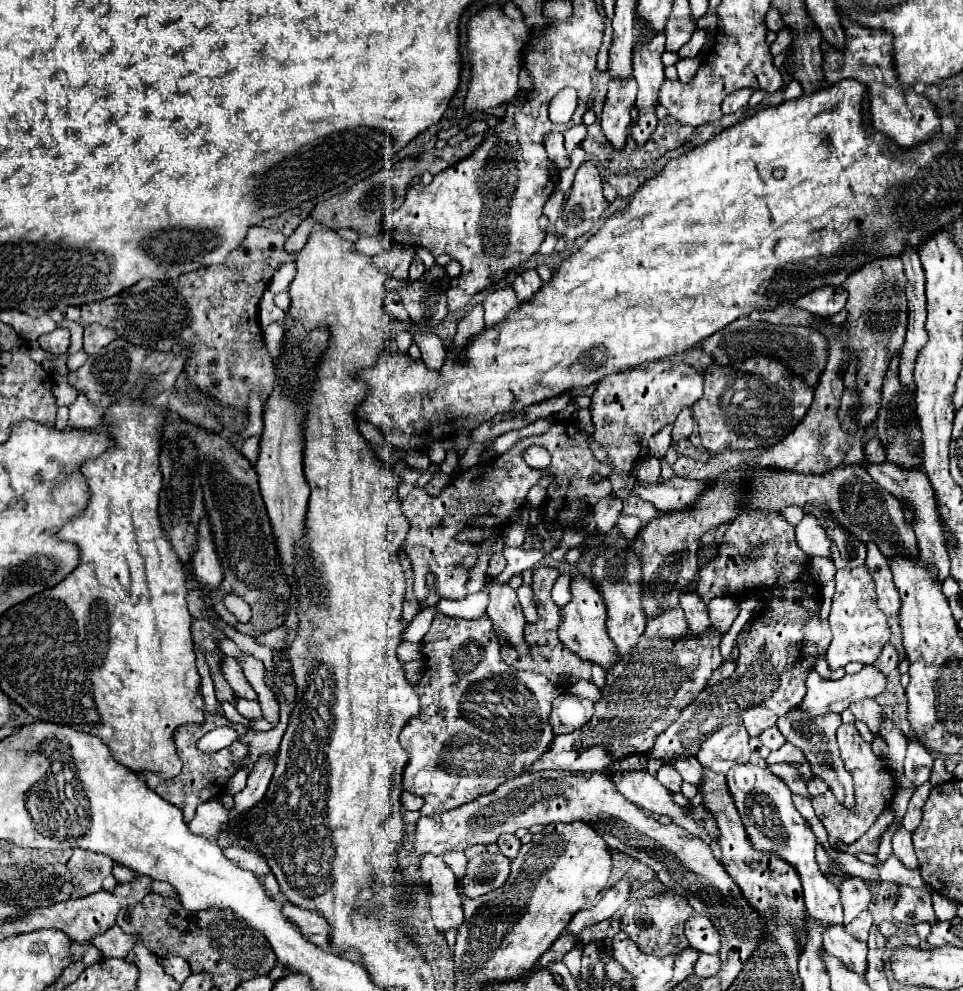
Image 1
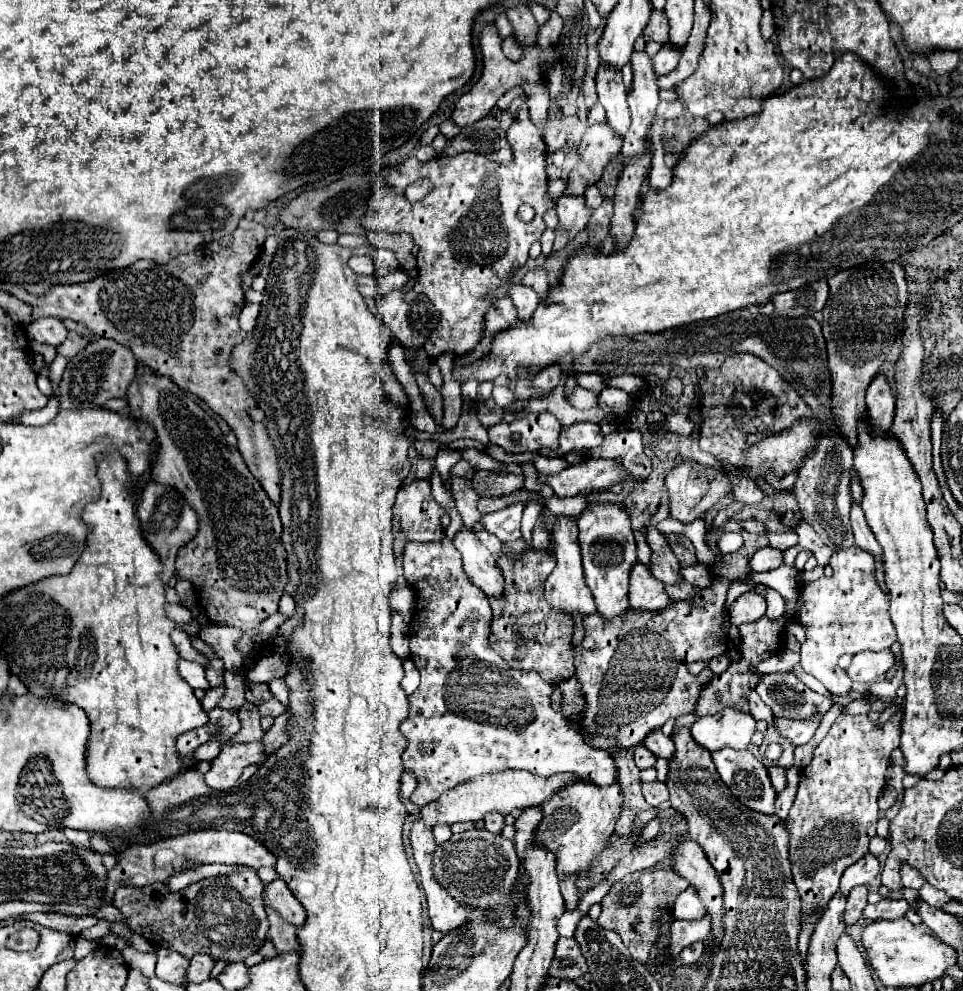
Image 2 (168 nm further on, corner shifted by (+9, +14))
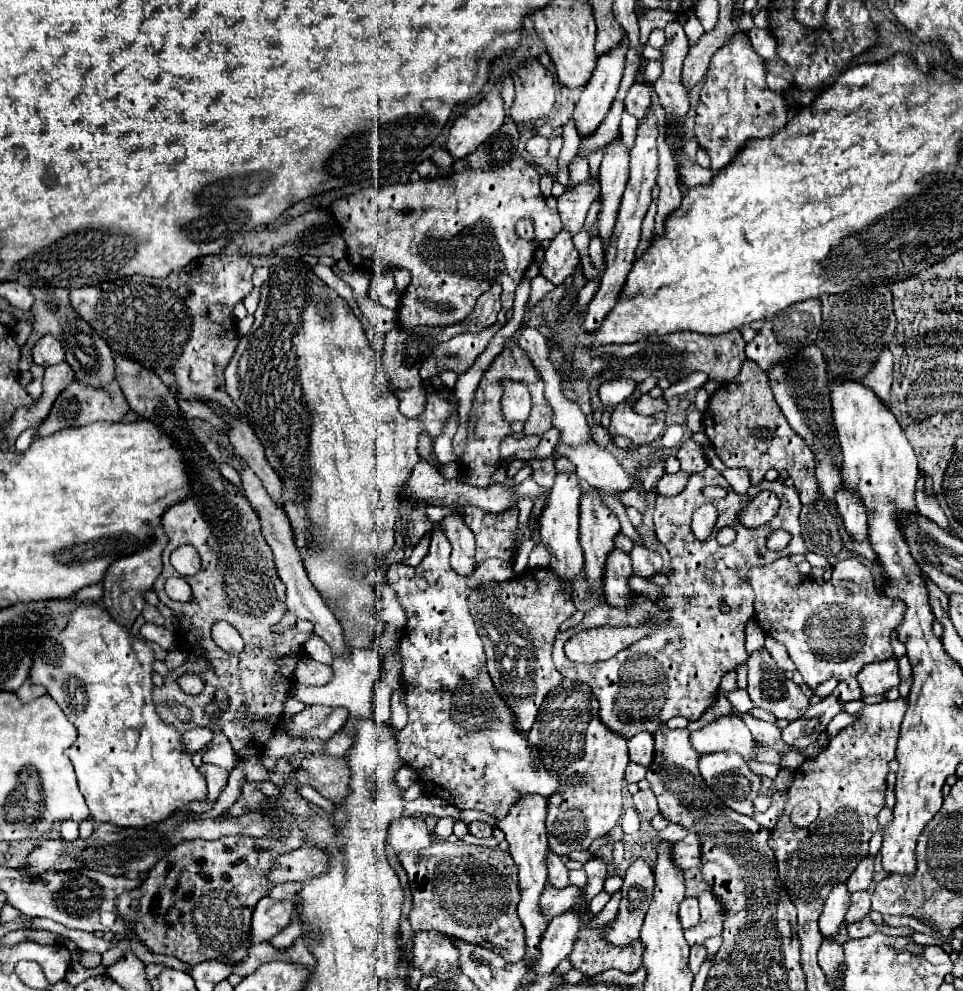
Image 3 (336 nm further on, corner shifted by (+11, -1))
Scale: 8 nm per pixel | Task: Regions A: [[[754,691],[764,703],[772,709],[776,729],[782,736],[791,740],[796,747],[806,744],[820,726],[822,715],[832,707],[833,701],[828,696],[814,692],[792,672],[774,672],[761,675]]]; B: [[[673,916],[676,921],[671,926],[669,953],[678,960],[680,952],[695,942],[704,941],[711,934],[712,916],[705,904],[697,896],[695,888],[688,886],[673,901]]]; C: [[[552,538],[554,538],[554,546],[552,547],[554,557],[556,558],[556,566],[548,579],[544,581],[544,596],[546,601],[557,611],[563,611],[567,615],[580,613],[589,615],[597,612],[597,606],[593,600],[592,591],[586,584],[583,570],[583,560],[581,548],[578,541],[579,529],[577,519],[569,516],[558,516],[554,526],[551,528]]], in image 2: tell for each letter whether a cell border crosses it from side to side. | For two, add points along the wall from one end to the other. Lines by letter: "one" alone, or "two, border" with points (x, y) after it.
A: two, border (821, 715), (813, 714), (809, 718), (802, 719), (786, 718), (784, 716), (777, 717)
B: two, border (706, 913), (698, 918), (677, 919)
C: one

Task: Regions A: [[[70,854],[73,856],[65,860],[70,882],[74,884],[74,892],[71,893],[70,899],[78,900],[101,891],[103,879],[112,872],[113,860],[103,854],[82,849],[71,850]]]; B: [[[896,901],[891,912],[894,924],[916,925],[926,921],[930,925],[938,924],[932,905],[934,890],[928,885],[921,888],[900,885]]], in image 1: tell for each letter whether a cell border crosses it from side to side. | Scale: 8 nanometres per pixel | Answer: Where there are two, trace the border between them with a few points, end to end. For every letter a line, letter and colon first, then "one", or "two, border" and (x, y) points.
A: one
B: one

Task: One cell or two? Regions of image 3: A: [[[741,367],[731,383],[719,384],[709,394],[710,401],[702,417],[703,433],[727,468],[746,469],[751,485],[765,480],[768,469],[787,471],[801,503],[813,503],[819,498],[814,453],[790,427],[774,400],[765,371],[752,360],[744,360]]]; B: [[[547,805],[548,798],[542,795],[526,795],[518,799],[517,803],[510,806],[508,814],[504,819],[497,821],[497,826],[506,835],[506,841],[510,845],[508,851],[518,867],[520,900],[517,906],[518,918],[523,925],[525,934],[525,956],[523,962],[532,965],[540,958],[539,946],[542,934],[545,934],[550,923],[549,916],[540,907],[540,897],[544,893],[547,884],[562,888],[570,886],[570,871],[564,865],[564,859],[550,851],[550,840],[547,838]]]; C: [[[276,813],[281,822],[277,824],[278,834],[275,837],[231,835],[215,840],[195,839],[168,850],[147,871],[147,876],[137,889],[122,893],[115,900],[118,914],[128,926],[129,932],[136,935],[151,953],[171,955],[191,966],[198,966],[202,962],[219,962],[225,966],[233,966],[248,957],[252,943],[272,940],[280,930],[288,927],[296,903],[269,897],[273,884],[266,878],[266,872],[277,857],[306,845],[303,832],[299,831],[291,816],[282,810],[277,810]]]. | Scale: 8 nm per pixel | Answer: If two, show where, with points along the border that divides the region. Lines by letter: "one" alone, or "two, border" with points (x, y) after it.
A: one
B: two, border (549, 850), (546, 861), (546, 878), (548, 883)
C: two, border (268, 896), (264, 896), (253, 909), (250, 922), (250, 935), (253, 942)

